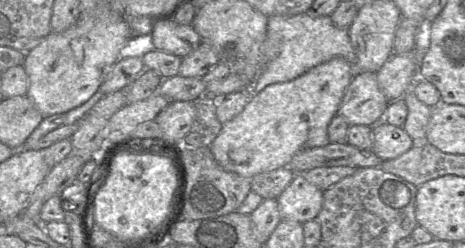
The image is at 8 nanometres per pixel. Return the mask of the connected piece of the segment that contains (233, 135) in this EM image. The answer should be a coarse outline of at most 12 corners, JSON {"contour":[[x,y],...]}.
{"contour":[[336,57],[265,87],[209,149],[246,178],[330,143]]}

